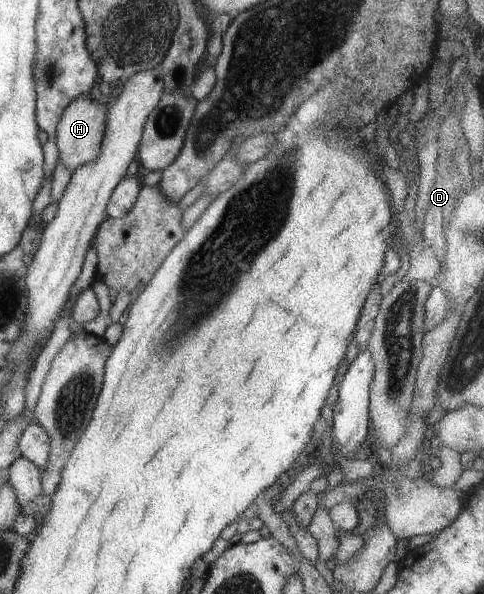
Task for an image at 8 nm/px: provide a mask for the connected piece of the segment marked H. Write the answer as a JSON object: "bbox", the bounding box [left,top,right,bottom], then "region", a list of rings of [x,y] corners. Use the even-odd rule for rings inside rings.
{"bbox":[56,94,107,171],"region":[[[85,94],[72,99],[62,111],[56,125],[56,146],[58,159],[67,168],[73,171],[81,164],[95,159],[100,150],[103,137],[107,109],[97,100],[88,98]]]}

